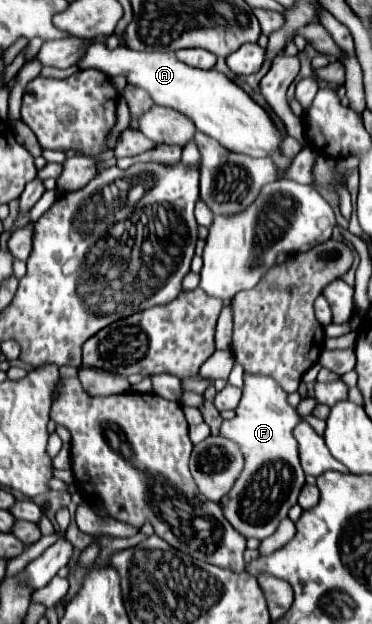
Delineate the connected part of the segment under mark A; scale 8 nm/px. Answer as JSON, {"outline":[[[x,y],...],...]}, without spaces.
{"outline":[[[102,41],[86,43],[86,53],[78,59],[78,69],[98,69],[108,77],[124,75],[128,85],[142,87],[154,105],[170,107],[182,115],[186,115],[198,131],[208,137],[214,137],[220,145],[234,153],[246,153],[250,157],[266,157],[270,155],[278,169],[290,165],[280,153],[280,135],[270,121],[268,113],[254,103],[248,93],[244,93],[234,81],[230,81],[224,73],[214,69],[202,71],[190,65],[184,65],[174,53],[156,53],[156,51],[132,51],[128,47],[118,47],[114,51],[108,49]]]}

